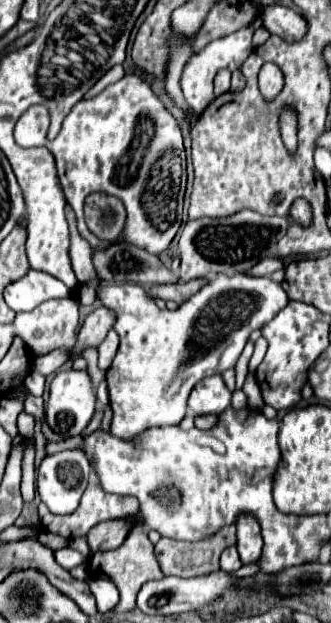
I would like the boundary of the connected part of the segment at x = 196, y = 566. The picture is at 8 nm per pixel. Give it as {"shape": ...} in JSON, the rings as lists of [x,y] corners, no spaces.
{"shape":[[[225,525],[213,537],[197,543],[163,537],[155,545],[155,555],[165,575],[195,577],[195,575],[207,575],[211,571],[219,571],[221,551],[235,543],[237,543],[235,525]]]}

